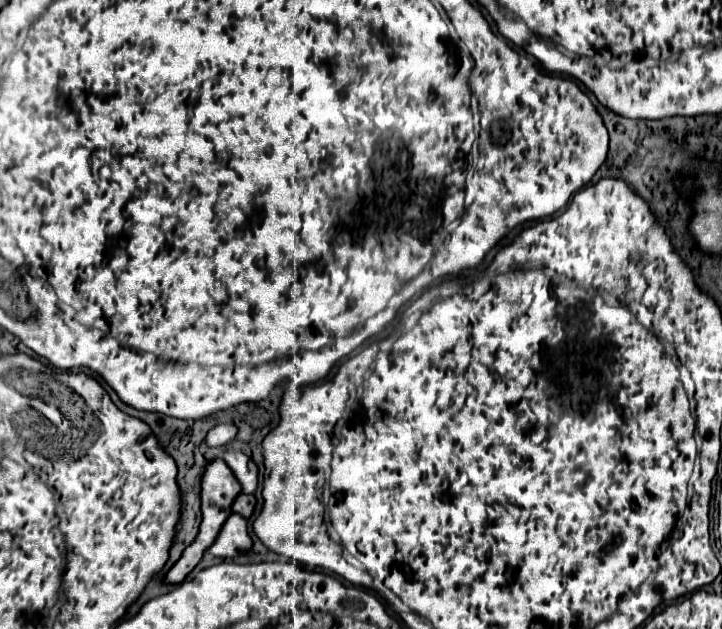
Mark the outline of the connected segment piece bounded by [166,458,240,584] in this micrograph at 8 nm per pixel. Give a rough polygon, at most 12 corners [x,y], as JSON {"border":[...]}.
{"border":[[222,458],[202,474],[202,524],[166,574],[180,584],[230,516],[240,484]]}

